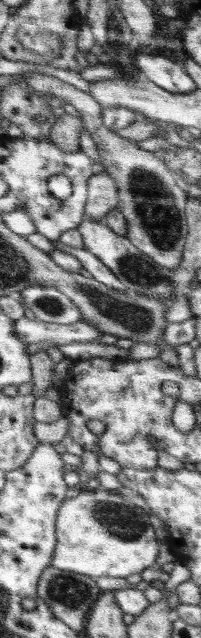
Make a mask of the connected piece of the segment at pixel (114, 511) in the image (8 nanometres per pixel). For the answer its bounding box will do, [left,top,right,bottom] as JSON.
[50,487,160,579]

